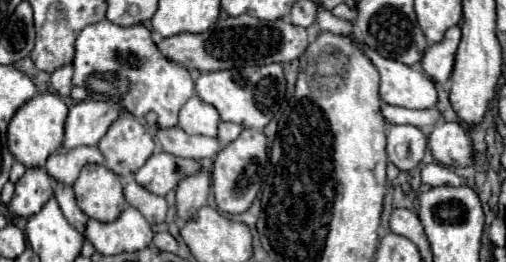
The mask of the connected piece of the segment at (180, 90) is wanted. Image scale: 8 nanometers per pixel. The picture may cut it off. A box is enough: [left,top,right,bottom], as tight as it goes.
[72,21,194,127]

